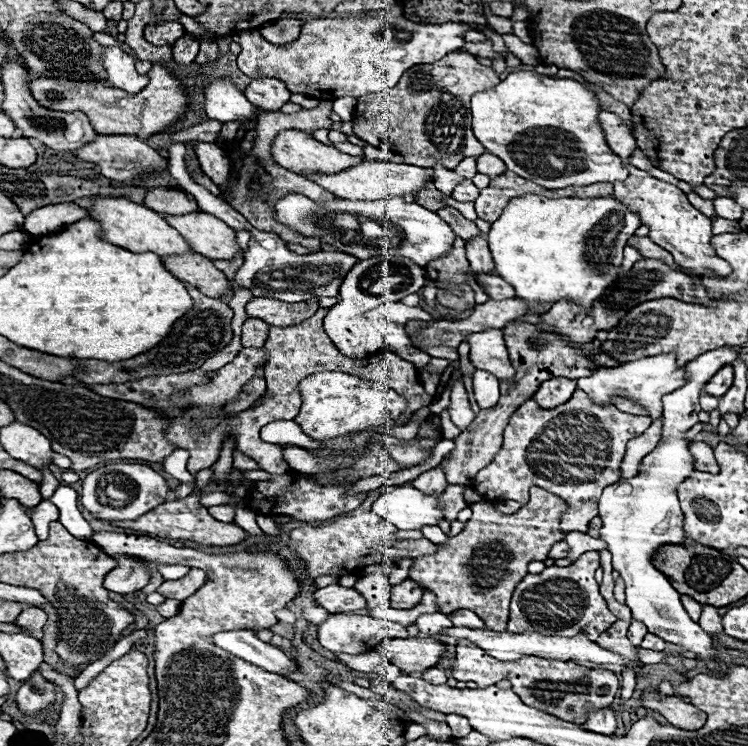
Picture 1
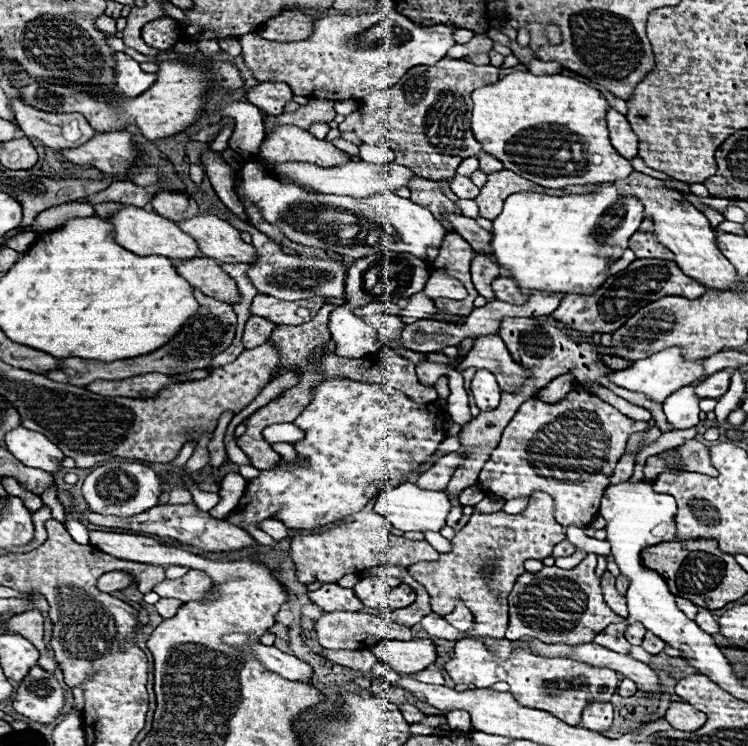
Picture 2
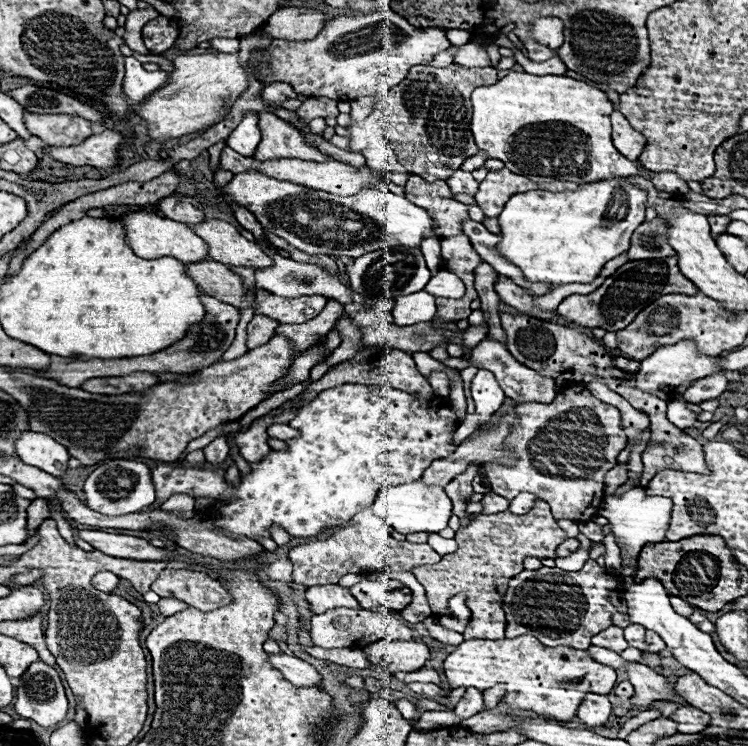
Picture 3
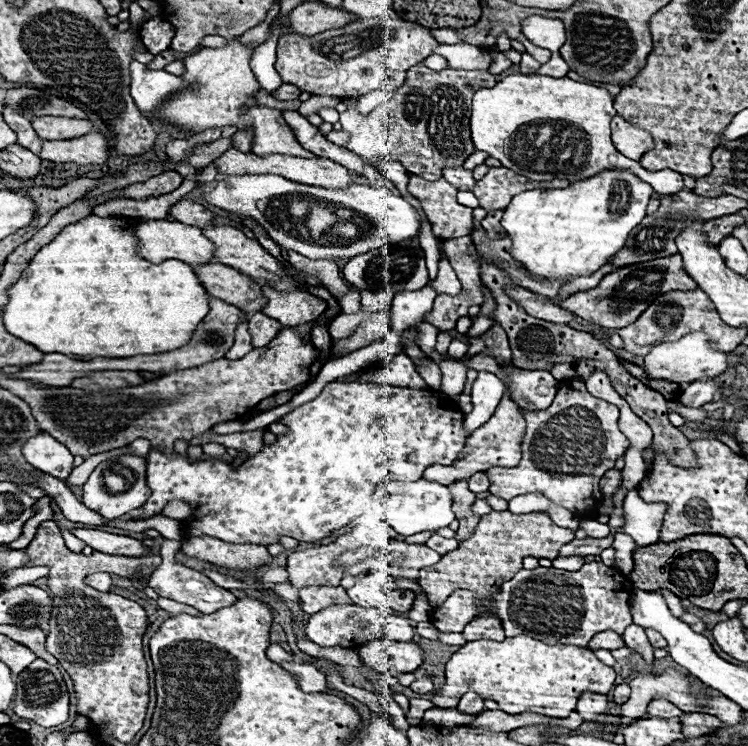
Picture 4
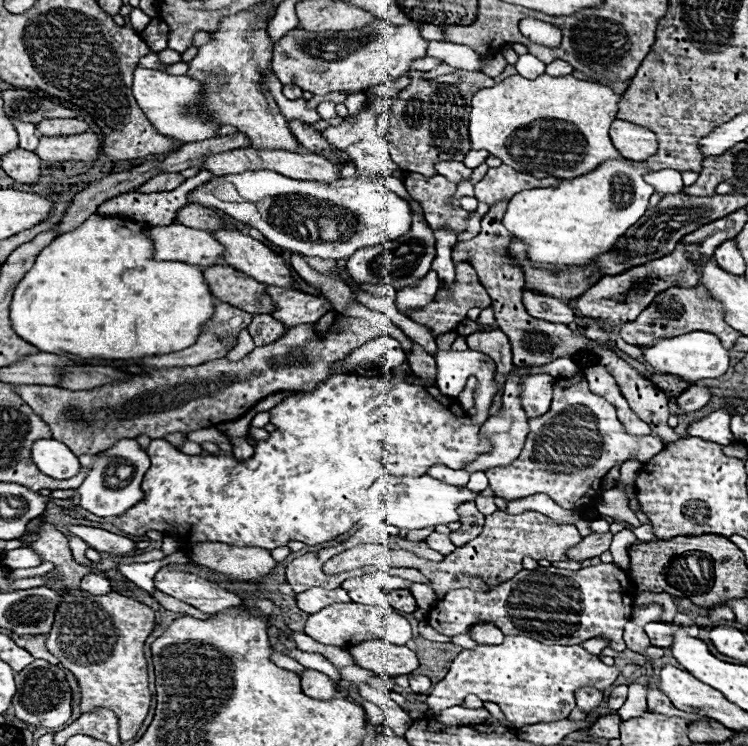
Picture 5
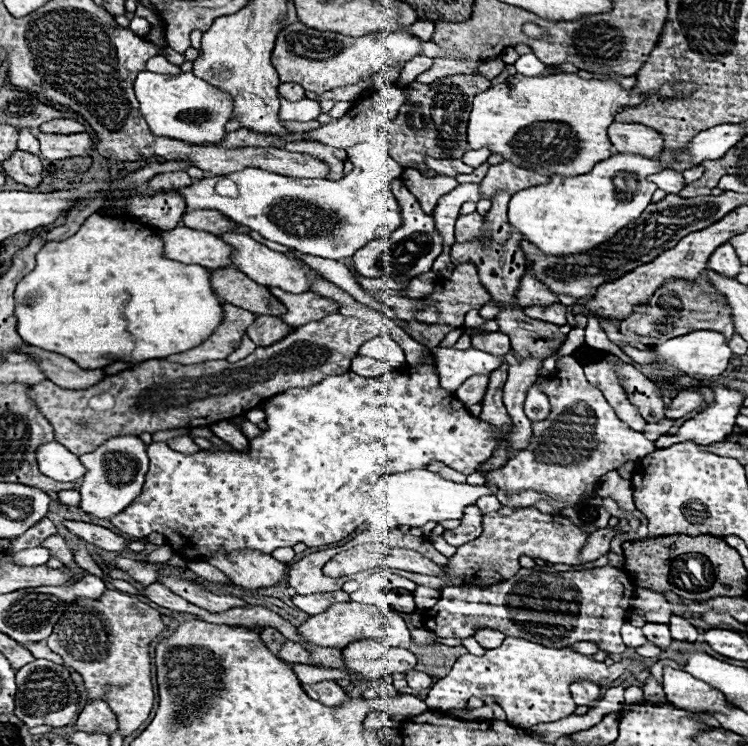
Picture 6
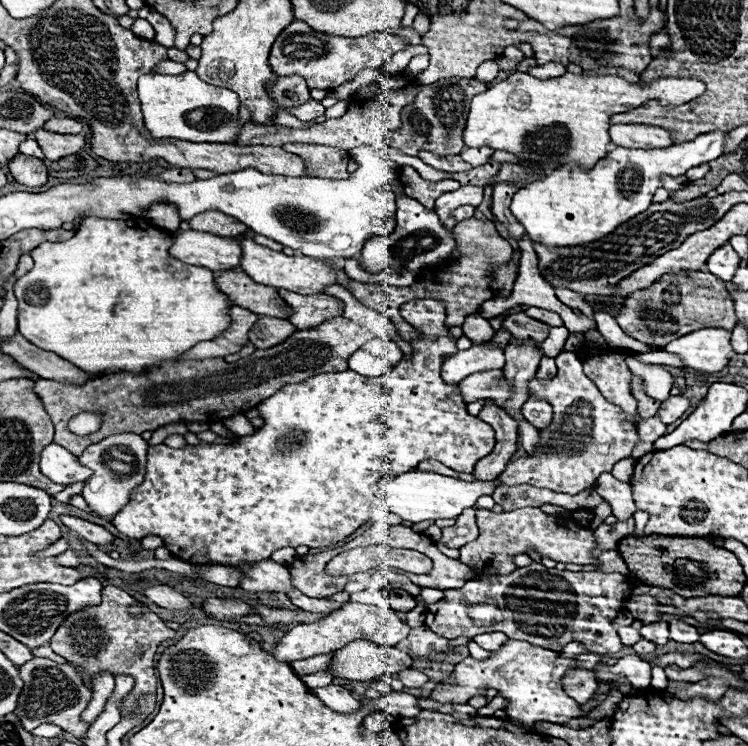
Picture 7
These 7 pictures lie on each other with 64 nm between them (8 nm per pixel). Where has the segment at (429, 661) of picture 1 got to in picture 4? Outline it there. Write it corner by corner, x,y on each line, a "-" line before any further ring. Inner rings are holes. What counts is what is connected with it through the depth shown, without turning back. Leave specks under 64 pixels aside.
378,640
358,648
358,654
364,666
374,668
382,674
406,674
414,672
422,664
422,648
414,642
396,642
396,640

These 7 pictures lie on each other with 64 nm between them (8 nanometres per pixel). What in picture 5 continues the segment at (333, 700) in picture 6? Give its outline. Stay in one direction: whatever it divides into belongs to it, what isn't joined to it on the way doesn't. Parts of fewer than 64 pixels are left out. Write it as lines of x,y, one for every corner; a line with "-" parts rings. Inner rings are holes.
306,668
302,674
300,674
300,680
302,680
302,690
304,694
312,696
312,698
324,698
324,700
330,700
338,694
338,690
334,688
334,684
330,682
330,678
318,670
310,670

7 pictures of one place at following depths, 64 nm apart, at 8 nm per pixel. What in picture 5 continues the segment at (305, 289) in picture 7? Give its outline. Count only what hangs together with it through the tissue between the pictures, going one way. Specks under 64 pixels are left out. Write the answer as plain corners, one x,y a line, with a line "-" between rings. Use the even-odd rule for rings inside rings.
216,230
212,232
216,242
224,246
222,262
248,274
250,278
280,288
294,288
294,278
290,274
288,262
266,248
262,242
238,232
238,230

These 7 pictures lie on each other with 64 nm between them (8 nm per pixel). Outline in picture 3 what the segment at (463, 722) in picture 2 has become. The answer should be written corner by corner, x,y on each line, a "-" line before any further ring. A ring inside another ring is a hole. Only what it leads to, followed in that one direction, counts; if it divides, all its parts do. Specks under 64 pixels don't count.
469,687
468,690
466,690
466,694
464,694
464,698
462,698
462,700
456,704
456,708
454,708
454,716
458,718
458,724
456,724
456,726
460,726
460,722
468,720
470,716
478,714
478,712
482,710
482,706
484,706
482,692
476,690
474,687

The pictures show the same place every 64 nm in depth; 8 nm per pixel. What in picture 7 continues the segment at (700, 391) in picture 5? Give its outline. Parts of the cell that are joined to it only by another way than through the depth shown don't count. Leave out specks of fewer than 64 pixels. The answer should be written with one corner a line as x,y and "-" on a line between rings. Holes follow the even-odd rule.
670,396
660,406
660,418
664,424
672,424
690,408
690,400
686,396

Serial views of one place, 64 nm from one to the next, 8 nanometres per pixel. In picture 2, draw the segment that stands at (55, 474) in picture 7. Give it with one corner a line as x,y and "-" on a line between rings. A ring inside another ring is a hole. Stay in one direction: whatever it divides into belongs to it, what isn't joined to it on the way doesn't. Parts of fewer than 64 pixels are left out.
18,426
6,432
4,442
8,452
30,468
40,468
50,474
62,468
60,460
64,458
64,454
40,432

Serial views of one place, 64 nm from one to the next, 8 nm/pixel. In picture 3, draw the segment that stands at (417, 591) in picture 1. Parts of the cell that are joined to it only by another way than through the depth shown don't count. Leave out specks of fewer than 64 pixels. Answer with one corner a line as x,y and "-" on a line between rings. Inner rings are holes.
404,586
400,590
392,590
388,596
388,608
392,610
404,610
412,600
412,592

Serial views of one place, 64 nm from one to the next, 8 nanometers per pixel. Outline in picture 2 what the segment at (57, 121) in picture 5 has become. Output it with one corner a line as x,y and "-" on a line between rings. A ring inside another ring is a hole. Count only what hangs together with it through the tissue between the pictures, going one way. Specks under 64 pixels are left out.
18,94
10,98
10,110
28,138
36,138
54,150
78,148
96,134
82,114
42,112
26,104

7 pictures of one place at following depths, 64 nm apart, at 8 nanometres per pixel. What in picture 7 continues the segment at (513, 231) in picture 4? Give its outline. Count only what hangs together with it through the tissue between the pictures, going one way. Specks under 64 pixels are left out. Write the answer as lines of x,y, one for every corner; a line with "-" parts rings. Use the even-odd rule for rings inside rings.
714,130
700,134
692,142
672,144
662,150
616,146
588,172
580,172
576,166
562,166
562,170
554,170
544,180
520,188
512,196
510,212
524,226
528,238
546,248
568,248
600,240
652,204
654,192
662,186
658,184
662,174
682,176
694,166
720,158
728,134
730,132

